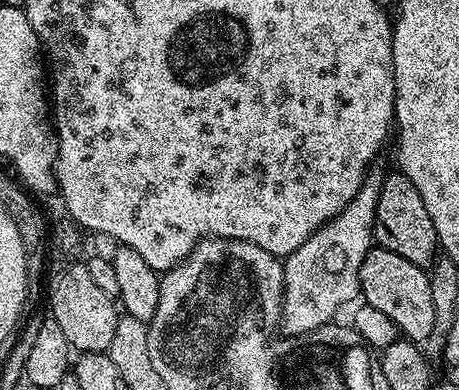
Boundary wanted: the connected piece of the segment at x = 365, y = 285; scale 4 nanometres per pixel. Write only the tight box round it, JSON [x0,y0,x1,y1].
[360,247,434,343]

